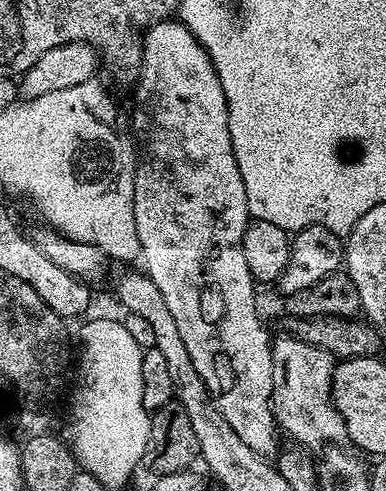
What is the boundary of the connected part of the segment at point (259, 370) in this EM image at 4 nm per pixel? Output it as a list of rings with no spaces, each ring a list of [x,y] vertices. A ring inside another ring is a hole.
[[[172,17],[153,25],[143,36],[143,66],[137,72],[139,84],[135,87],[135,127],[139,130],[139,139],[143,142],[141,158],[135,164],[135,184],[133,185],[133,221],[137,221],[137,237],[141,241],[142,266],[145,274],[161,289],[161,297],[165,297],[165,305],[169,305],[169,313],[173,313],[173,321],[177,321],[177,330],[181,332],[181,341],[185,341],[185,349],[189,349],[189,358],[193,360],[193,369],[205,381],[207,391],[215,403],[215,408],[233,425],[233,433],[264,457],[276,454],[280,446],[280,432],[273,413],[271,412],[271,390],[273,389],[273,361],[271,360],[272,336],[267,336],[259,315],[255,312],[255,290],[257,284],[249,273],[249,265],[245,265],[245,249],[243,248],[243,234],[247,232],[249,216],[247,216],[247,195],[249,189],[241,177],[241,169],[237,169],[237,157],[233,153],[233,141],[229,137],[229,109],[227,98],[221,89],[221,81],[217,77],[215,67],[206,49],[197,41],[186,25]]]

